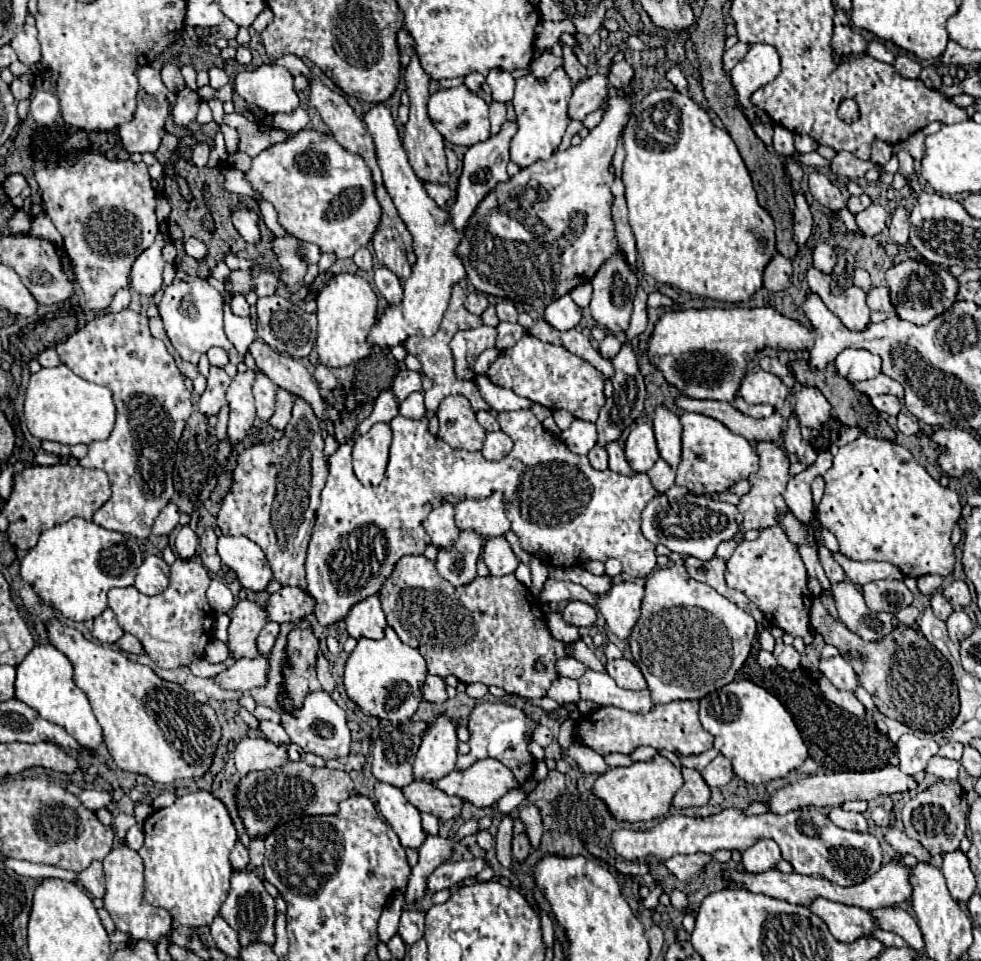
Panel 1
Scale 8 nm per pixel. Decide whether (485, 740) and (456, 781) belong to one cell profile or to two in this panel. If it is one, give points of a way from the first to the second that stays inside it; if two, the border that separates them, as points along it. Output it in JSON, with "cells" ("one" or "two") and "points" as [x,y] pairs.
{"cells":"two","points":[[456,769],[464,770],[472,766],[477,760],[493,757],[499,759],[511,769],[518,785]]}

